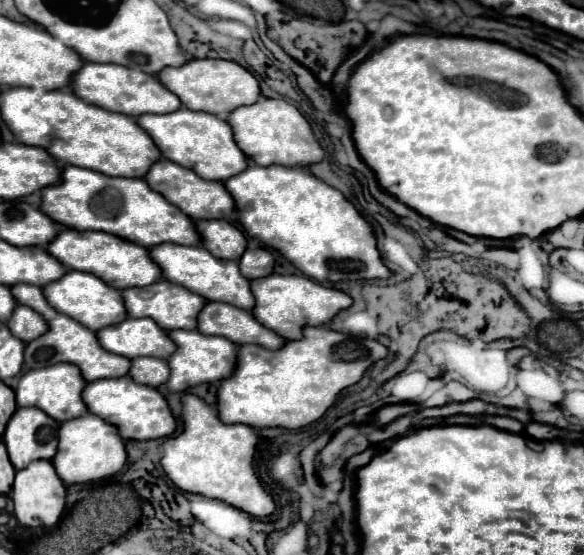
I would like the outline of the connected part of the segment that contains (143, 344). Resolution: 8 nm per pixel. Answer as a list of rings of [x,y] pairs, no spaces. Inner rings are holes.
[[[127,319],[119,325],[111,325],[107,329],[101,329],[97,333],[99,343],[117,355],[123,355],[127,359],[135,357],[157,357],[157,359],[169,359],[177,345],[171,341],[167,331],[163,331],[153,319]]]

